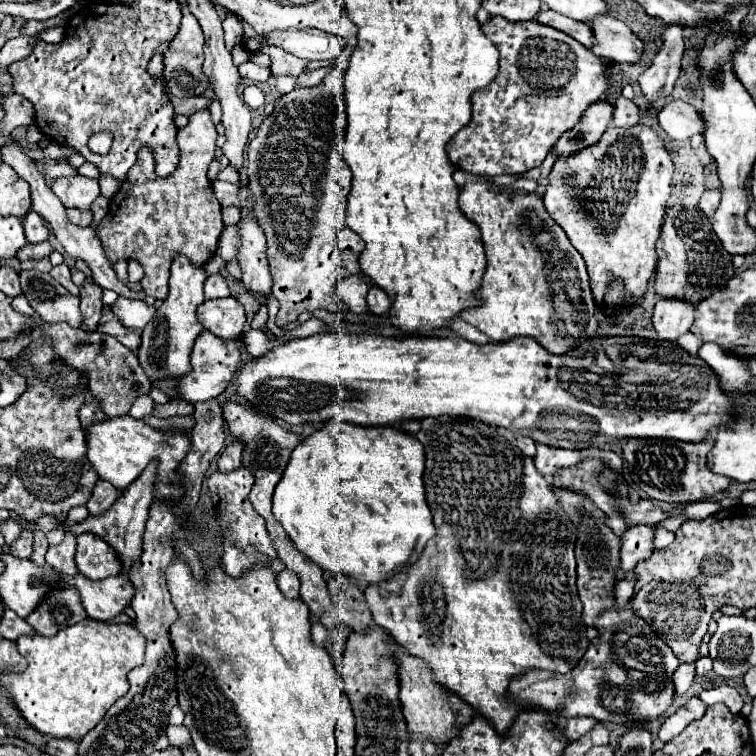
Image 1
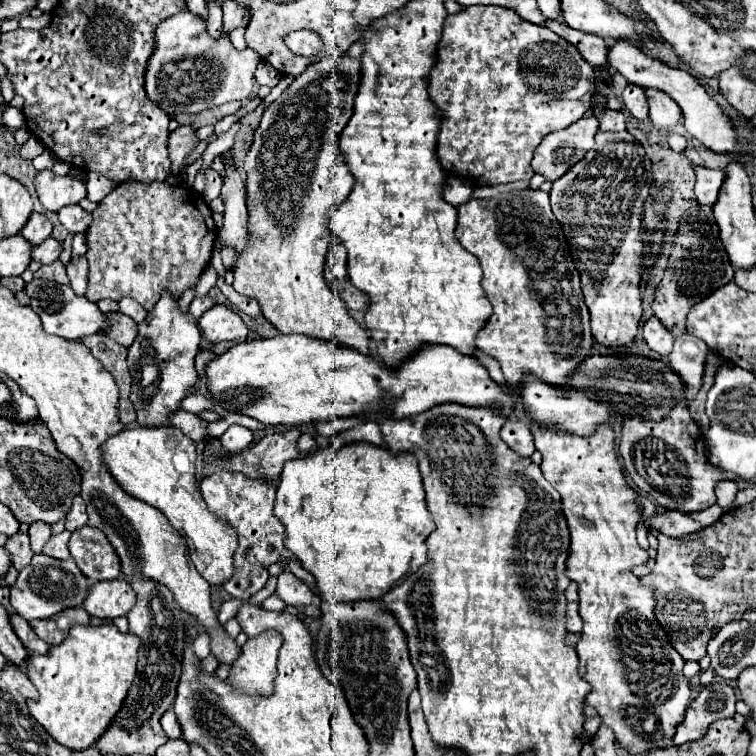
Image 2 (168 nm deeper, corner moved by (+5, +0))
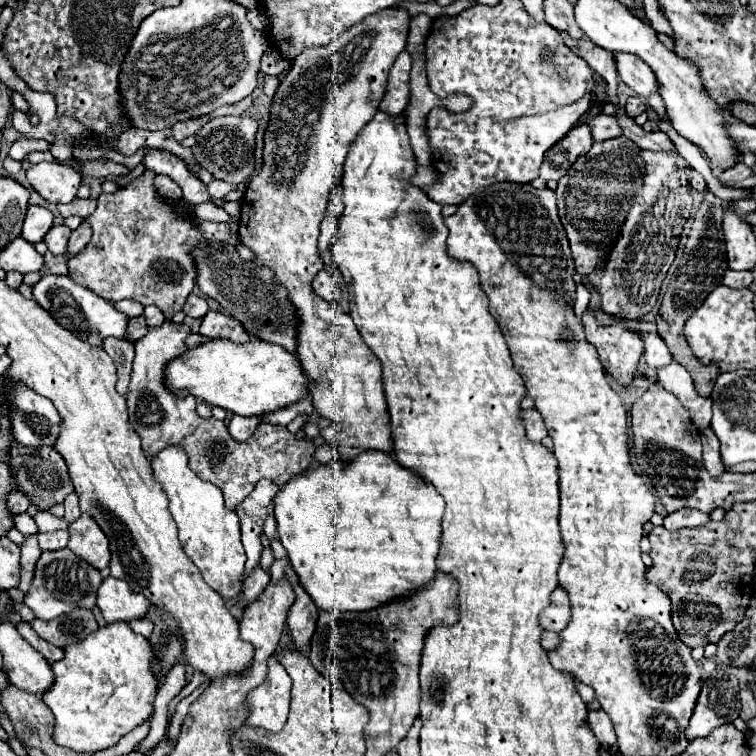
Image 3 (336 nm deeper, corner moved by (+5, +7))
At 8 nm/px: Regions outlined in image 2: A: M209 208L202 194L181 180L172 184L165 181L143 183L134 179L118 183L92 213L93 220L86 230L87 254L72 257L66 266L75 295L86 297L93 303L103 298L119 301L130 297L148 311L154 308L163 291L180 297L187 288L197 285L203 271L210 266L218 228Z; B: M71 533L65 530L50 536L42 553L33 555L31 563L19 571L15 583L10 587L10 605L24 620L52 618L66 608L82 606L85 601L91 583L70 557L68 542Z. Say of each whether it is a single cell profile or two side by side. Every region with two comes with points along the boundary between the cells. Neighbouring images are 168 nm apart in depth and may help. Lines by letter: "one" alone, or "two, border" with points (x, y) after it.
A: two, border (84, 258), (87, 260), (88, 266), (86, 296)
B: two, border (42, 553), (57, 559), (67, 559), (70, 557)

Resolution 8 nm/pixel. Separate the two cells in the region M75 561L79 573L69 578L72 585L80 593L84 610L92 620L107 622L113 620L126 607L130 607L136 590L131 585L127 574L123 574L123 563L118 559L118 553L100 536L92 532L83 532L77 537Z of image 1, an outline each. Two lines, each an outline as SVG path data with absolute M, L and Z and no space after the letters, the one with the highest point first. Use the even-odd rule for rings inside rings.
M92 532L78 535L75 561L79 573L89 580L103 580L123 573L123 563L118 559L118 553Z
M83 574L69 578L80 593L84 610L92 620L113 620L126 607L130 607L136 590L127 574L111 576L103 580L89 580Z

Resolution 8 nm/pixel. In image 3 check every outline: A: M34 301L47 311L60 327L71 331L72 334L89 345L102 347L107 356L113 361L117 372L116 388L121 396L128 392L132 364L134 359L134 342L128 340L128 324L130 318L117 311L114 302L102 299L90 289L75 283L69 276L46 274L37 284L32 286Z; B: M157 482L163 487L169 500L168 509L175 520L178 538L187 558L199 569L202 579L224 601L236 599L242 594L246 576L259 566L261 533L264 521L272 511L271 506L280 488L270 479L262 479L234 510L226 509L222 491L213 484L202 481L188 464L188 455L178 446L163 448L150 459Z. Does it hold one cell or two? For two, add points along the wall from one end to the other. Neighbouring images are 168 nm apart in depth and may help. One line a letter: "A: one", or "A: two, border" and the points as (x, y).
A: two, border (127, 340), (109, 336), (102, 343), (102, 346)
B: two, border (234, 509), (239, 519), (240, 542), (246, 556), (246, 575)

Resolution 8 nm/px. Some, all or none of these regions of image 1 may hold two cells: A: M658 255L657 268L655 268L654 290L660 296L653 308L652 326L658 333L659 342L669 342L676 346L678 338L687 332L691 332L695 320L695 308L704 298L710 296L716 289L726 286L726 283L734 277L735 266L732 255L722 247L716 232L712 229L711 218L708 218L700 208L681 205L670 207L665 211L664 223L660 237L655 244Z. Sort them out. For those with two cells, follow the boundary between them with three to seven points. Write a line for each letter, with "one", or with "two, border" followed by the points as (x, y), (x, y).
A: two, border (660, 298), (682, 299), (695, 305)

